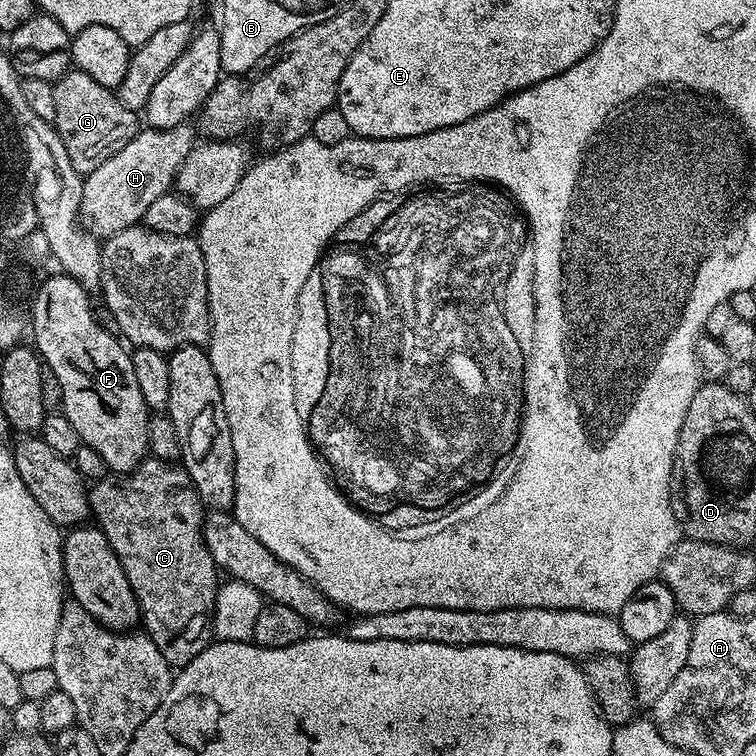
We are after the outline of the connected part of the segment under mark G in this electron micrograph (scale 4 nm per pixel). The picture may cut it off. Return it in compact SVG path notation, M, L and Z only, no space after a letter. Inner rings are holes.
M70 70L53 83L52 89L56 113L51 123L62 138L62 146L66 146L66 154L70 154L74 170L81 174L98 170L106 158L114 158L122 146L135 138L141 127L141 117L131 112L113 89L102 86L102 82L94 82L90 74Z

